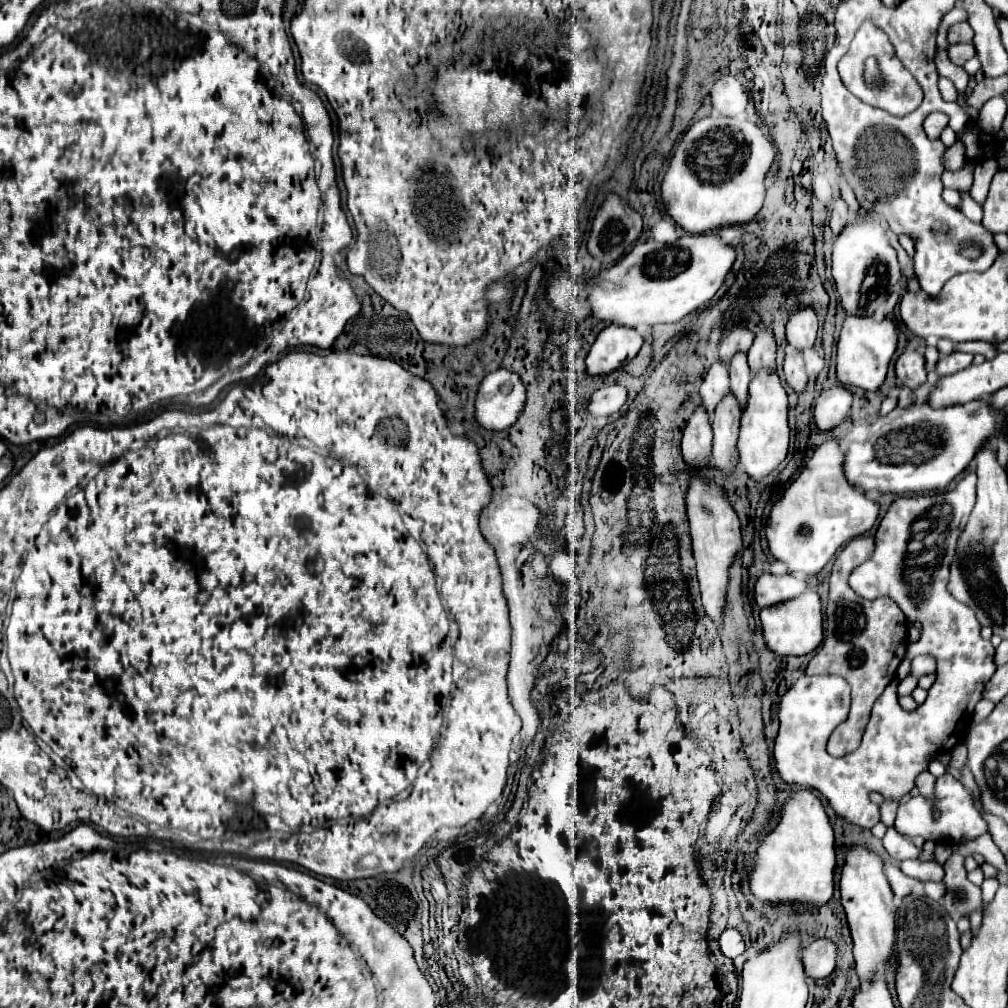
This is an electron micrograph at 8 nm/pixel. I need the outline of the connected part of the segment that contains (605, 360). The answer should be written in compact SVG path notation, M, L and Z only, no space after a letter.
M610 324L592 344L586 358L586 368L590 374L608 374L628 364L640 352L642 344L644 336L638 330Z

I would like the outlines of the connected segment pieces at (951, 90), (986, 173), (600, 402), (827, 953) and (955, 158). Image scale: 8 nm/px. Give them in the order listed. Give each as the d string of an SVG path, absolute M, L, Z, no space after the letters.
M940 76L938 80L940 80L940 92L942 92L944 100L954 102L956 100L956 88L954 88L954 84L948 78L944 78L944 76Z
M984 160L984 162L978 162L974 168L974 186L970 190L970 196L974 202L982 204L986 194L988 194L991 180L998 172L998 162L996 160Z
M608 384L608 386L602 386L600 390L594 392L592 400L590 400L590 414L592 416L610 416L614 414L616 410L620 410L624 406L628 398L628 388L622 386L622 384Z
M830 938L814 940L804 948L802 962L810 978L828 978L836 968L836 944Z
M957 140L954 145L946 148L943 154L943 164L945 170L957 171L963 168L965 162L965 146L961 140Z

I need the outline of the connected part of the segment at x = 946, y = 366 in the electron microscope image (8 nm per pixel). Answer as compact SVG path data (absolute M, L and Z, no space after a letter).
M952 352L950 356L944 356L940 358L936 370L940 376L950 376L950 374L956 374L964 368L968 368L972 364L974 356L972 354L964 354L964 352Z

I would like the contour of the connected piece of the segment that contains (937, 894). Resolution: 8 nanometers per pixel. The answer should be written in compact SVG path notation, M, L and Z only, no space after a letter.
M926 882L924 888L926 888L926 896L928 898L934 898L934 900L940 900L946 894L944 882L934 882L934 884L932 882Z

